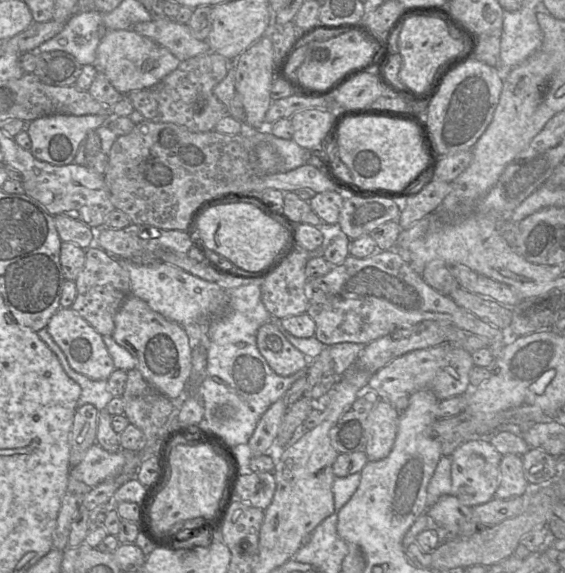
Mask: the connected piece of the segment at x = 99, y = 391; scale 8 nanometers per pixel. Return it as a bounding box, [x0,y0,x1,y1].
[37,328,114,411]

